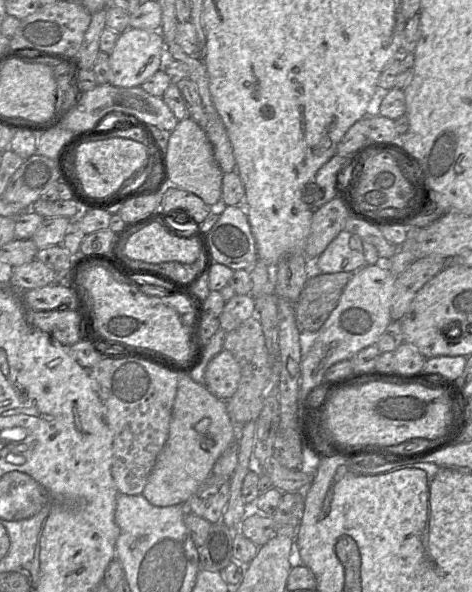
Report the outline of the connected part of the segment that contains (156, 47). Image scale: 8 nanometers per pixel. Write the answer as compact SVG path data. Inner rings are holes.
M128 28L119 34L109 55L109 84L116 87L140 86L162 67L165 57L165 42L158 30Z

